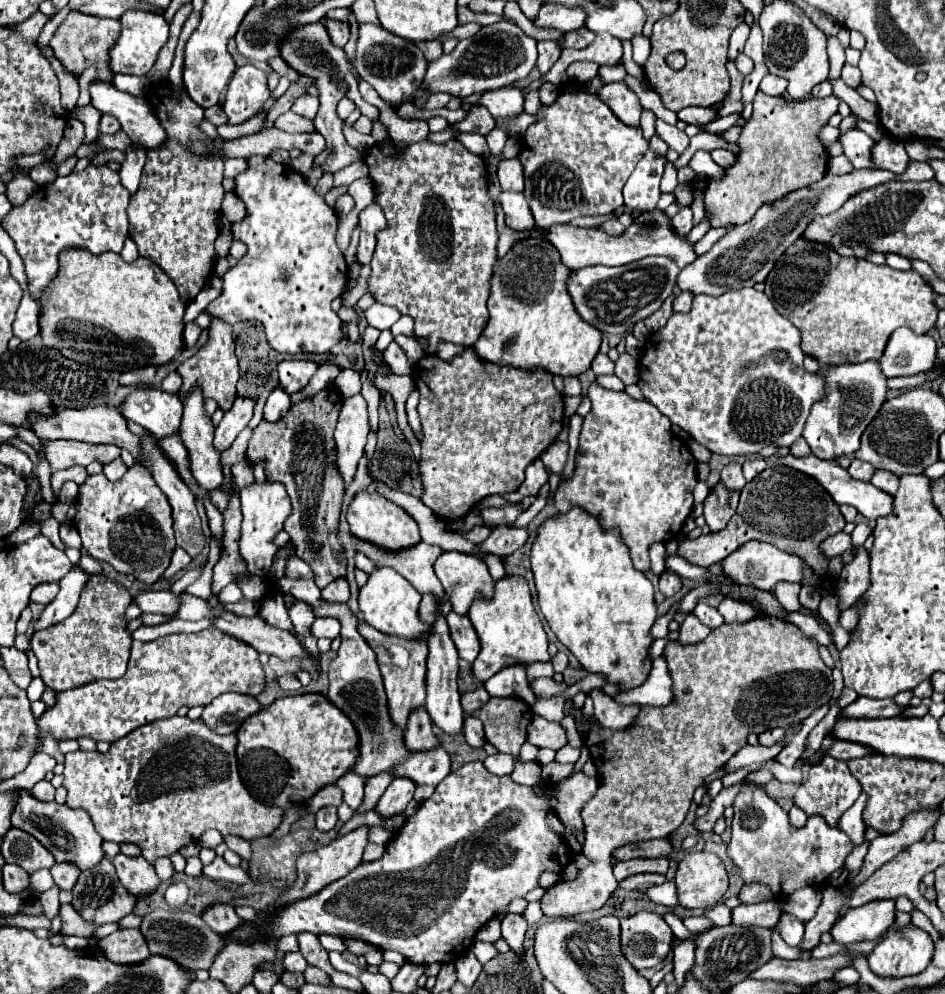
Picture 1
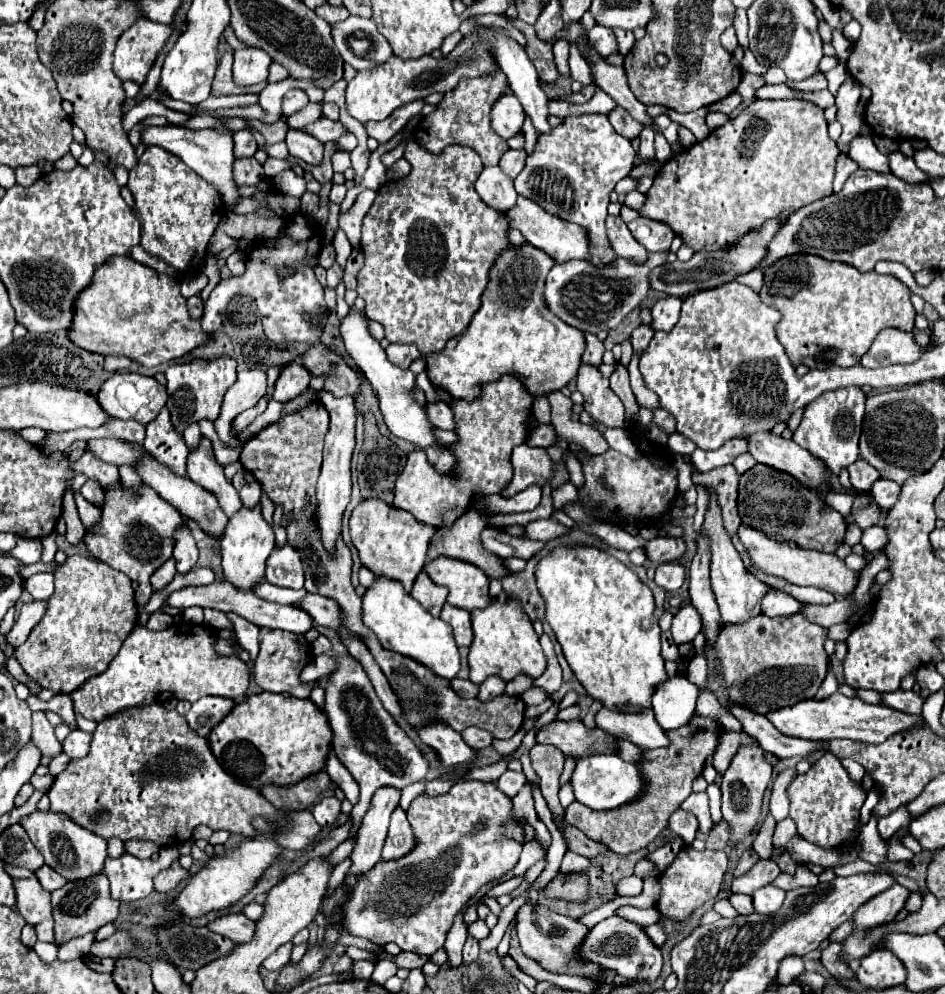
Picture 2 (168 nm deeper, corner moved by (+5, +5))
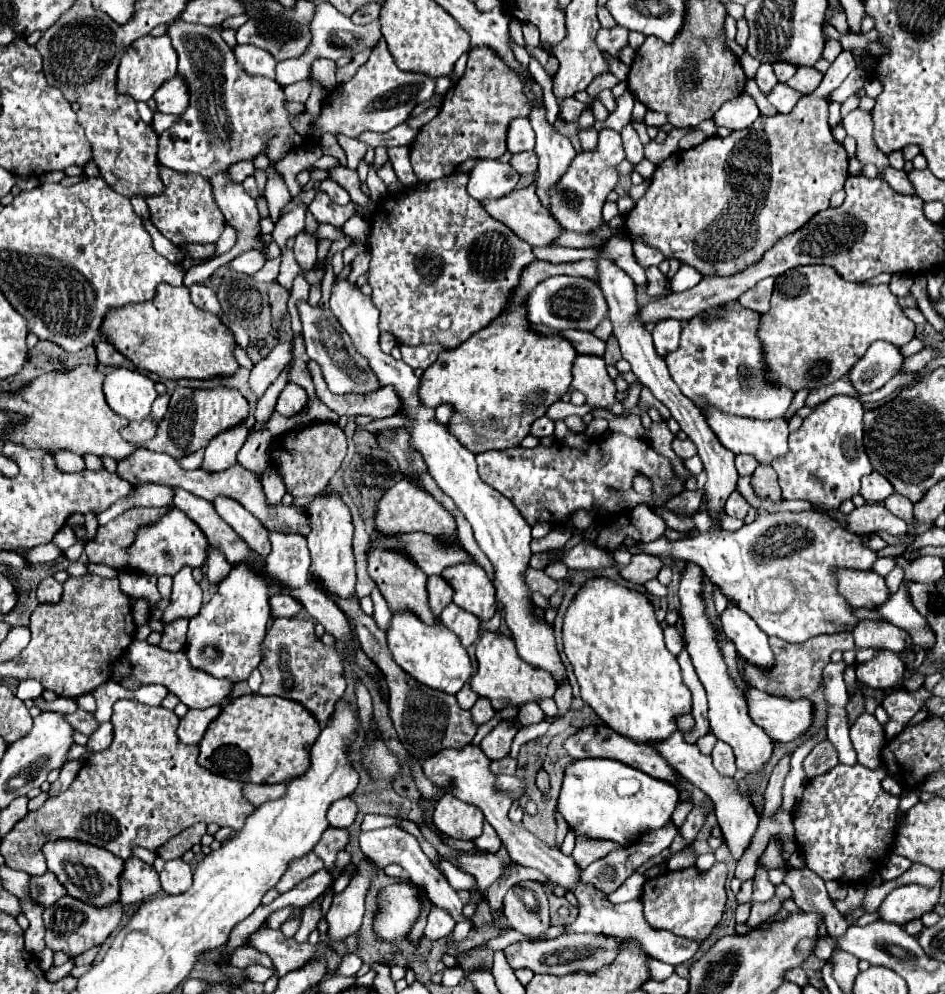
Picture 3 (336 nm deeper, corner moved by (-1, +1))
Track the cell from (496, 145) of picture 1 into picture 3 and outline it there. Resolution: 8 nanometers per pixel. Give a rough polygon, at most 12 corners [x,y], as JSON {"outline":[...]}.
{"outline":[[514,118],[508,128],[512,154],[534,148],[528,118]]}

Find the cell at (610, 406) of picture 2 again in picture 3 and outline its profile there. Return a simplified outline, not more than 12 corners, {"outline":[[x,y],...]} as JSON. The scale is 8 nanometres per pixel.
{"outline":[[578,356],[572,388],[610,412],[618,390],[598,356]]}

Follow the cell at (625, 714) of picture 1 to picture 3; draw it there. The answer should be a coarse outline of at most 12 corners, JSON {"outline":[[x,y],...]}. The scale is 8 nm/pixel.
{"outline":[[682,732],[648,742],[716,806],[722,836],[738,860],[760,816]]}

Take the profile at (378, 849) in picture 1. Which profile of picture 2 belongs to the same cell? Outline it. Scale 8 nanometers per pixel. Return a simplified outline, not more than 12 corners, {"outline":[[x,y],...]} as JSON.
{"outline":[[348,857],[335,866],[326,895],[343,882],[352,862]]}

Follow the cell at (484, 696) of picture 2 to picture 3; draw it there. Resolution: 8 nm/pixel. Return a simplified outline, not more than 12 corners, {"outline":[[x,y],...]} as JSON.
{"outline":[[478,698],[472,706],[476,724],[484,724],[494,716],[488,698]]}

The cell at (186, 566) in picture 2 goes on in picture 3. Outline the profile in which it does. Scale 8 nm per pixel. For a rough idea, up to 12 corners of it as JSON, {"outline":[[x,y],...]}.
{"outline":[[194,568],[174,576],[172,604],[162,622],[192,618],[202,606],[202,588]]}

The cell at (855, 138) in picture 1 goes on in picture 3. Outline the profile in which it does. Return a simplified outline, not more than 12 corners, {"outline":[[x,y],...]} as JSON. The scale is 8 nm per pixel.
{"outline":[[888,166],[879,175],[900,194],[914,194],[904,170]]}

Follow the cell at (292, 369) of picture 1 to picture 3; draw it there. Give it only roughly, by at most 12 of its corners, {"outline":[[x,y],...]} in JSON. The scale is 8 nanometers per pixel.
{"outline":[[292,382],[280,392],[276,410],[296,416],[308,402],[306,390]]}

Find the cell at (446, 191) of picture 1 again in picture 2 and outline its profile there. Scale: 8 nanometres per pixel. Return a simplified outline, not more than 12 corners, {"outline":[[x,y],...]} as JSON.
{"outline":[[472,148],[424,154],[364,218],[388,342],[462,334],[512,242]]}

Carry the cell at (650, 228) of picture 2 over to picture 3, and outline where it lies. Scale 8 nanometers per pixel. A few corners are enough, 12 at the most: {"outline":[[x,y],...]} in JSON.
{"outline":[[632,238],[638,264],[650,266],[666,260],[660,250],[646,246],[642,238]]}

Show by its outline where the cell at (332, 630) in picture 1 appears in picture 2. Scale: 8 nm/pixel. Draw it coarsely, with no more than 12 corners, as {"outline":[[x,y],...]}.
{"outline":[[226,582],[188,586],[168,606],[236,612],[258,628],[306,634],[312,618]]}

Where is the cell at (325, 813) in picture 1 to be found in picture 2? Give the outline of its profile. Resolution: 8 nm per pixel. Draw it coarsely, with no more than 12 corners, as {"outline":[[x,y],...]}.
{"outline":[[334,796],[312,806],[320,826],[332,826],[340,816],[342,802]]}

